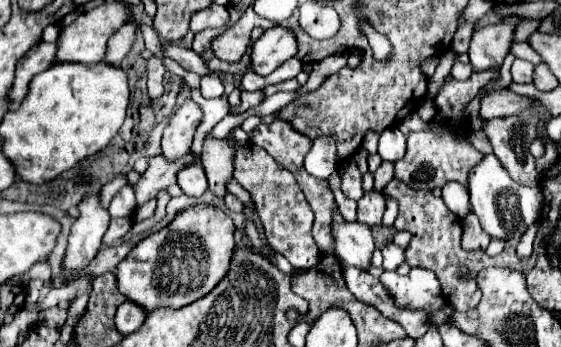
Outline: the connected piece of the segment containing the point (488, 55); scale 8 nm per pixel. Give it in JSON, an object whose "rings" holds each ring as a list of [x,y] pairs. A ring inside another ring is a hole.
{"rings":[[[500,20],[498,24],[474,28],[470,40],[470,64],[476,72],[496,70],[510,52],[516,20]]]}

